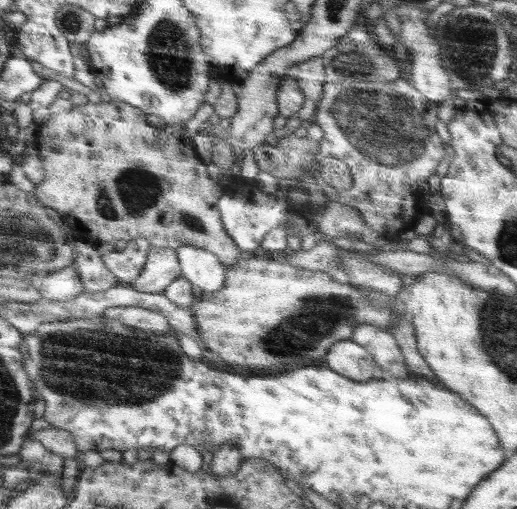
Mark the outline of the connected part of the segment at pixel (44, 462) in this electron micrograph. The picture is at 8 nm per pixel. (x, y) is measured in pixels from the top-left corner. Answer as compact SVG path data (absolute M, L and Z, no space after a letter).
M44 417L34 419L28 433L24 436L24 442L20 446L19 463L28 465L28 478L26 483L38 481L40 477L56 477L58 481L62 479L64 468L64 456L52 453L46 449L38 440L34 440L37 431L49 428L50 423Z

